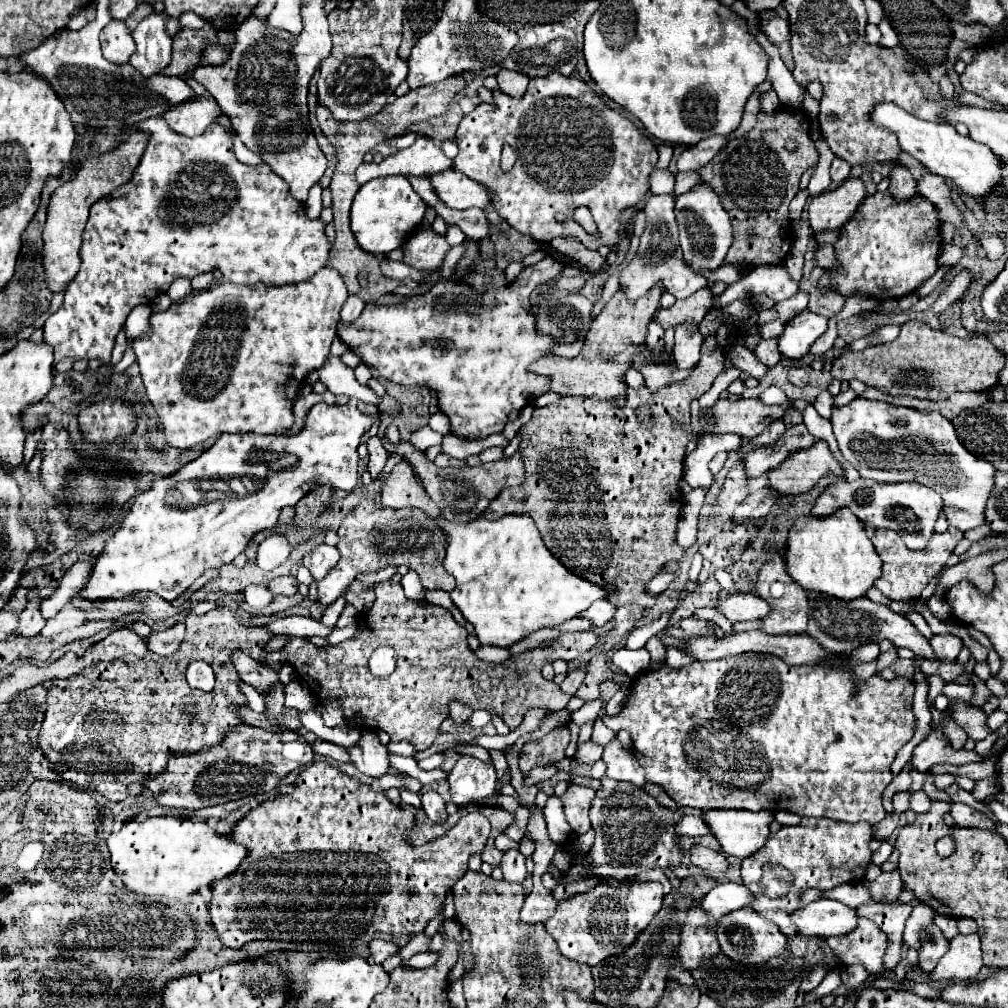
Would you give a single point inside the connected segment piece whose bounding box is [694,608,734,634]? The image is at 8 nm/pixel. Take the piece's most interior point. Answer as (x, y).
(709, 614)

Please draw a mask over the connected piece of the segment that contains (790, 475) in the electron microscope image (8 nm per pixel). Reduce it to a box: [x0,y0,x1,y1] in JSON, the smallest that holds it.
[768,441,842,495]

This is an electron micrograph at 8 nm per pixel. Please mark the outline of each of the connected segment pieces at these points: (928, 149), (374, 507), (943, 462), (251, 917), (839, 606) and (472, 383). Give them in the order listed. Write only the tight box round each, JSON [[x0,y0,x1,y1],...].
[[870,103,1000,201],[312,503,454,617],[830,397,996,531],[208,761,490,947],[808,593,940,661],[338,257,564,437]]

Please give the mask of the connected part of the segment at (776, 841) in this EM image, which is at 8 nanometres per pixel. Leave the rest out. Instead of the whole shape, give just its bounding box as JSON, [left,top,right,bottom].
[742,817,872,935]

